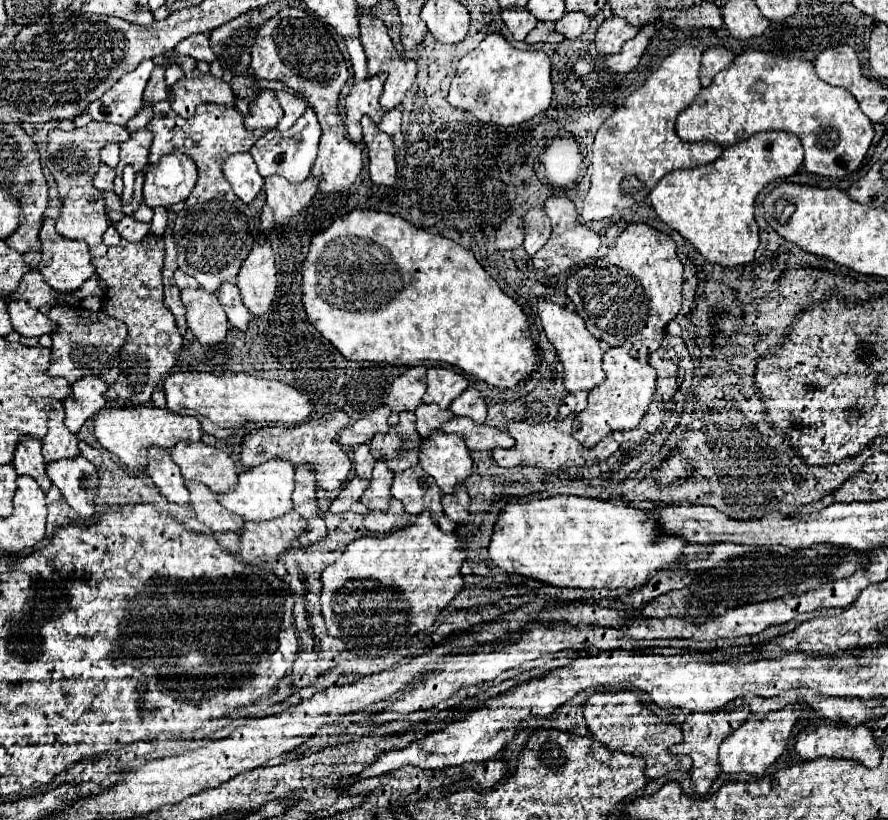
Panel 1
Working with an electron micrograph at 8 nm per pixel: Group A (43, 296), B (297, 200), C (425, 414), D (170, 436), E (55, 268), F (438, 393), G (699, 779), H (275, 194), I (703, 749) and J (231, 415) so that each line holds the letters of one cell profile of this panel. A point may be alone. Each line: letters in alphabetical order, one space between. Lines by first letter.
A
B H
C
D
E
F
G I
J

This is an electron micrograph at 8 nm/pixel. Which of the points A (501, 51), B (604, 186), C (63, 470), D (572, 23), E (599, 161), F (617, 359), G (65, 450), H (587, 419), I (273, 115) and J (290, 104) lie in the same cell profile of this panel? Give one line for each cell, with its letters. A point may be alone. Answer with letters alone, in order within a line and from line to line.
A
B E
C
D
F H
G
I
J

